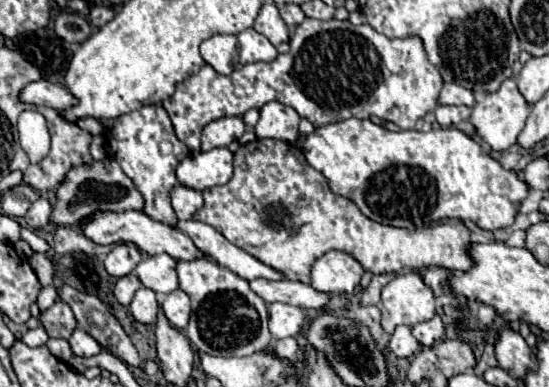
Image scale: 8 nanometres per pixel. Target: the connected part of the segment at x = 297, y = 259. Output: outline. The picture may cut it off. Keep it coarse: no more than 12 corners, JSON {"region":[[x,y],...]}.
{"region":[[255,140],[193,220],[309,284],[331,250],[375,276],[457,272],[469,230],[377,224],[301,150]]}

